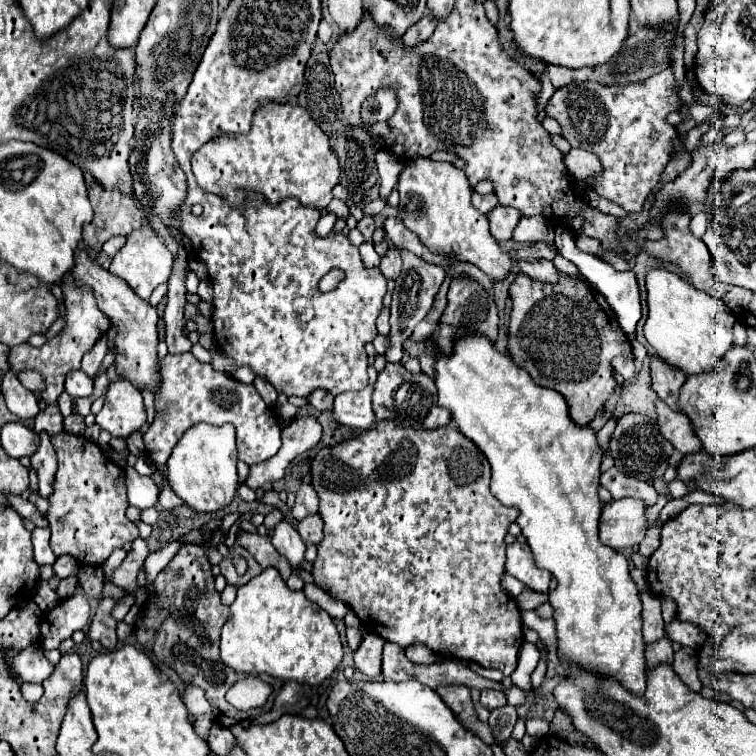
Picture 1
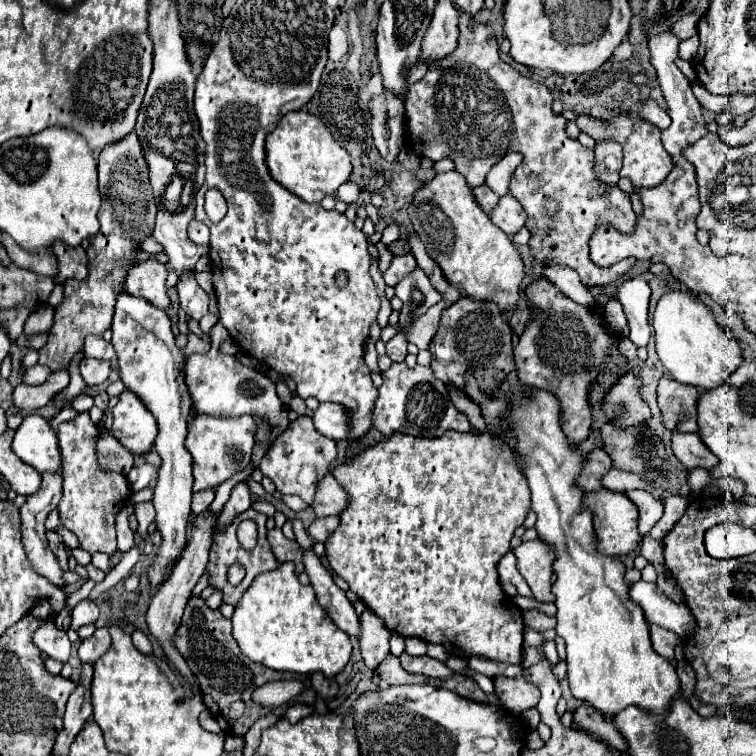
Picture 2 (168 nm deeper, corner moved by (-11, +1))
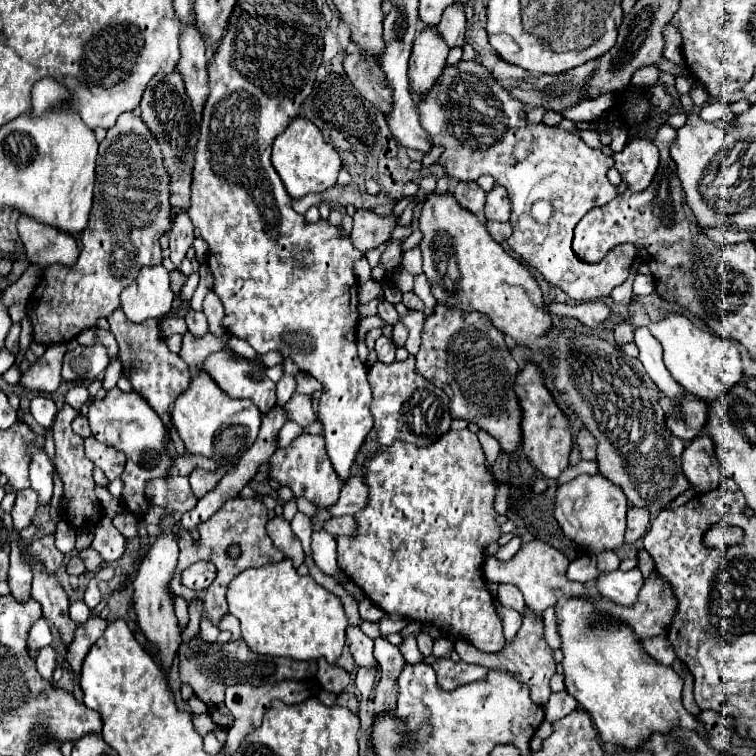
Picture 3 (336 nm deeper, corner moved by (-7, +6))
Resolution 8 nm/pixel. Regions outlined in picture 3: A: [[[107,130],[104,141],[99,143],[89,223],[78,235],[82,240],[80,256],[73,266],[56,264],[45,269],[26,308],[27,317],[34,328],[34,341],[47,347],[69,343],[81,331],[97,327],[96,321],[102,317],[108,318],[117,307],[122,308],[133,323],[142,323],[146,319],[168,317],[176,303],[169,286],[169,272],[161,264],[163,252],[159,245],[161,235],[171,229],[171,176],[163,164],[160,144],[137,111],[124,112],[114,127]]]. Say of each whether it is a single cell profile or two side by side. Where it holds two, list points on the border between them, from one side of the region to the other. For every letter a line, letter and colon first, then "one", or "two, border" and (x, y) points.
A: two, border (161, 264), (143, 266), (134, 281), (121, 292), (119, 306)

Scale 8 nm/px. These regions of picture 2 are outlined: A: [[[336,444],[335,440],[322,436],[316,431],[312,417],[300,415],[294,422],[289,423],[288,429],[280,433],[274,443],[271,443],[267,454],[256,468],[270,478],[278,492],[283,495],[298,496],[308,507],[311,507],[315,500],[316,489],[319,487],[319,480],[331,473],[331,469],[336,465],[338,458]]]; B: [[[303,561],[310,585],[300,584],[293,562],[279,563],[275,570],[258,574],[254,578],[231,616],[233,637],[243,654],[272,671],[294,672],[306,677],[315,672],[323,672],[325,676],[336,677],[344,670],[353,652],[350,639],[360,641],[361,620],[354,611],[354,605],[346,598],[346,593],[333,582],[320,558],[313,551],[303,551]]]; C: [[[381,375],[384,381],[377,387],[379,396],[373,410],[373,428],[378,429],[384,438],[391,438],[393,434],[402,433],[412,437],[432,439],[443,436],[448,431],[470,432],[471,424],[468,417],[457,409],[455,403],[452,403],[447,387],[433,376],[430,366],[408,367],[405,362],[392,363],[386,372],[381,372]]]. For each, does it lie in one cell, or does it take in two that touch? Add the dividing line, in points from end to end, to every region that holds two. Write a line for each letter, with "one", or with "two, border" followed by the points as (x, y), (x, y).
A: one
B: two, border (310, 584), (315, 592), (316, 599), (329, 617), (350, 638)
C: one

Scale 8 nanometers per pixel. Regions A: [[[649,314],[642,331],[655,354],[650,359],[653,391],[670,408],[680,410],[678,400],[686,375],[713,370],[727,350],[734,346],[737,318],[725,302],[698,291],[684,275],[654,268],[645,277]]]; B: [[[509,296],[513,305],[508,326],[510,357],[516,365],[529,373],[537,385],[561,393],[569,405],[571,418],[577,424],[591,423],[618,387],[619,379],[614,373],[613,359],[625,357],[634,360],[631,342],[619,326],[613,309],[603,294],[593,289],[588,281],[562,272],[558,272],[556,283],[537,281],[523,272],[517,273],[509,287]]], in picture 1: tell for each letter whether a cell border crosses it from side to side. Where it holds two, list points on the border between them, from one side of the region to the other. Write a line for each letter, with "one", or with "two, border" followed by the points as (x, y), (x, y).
A: two, border (654, 356), (659, 356), (666, 362), (676, 365), (686, 374)
B: one

